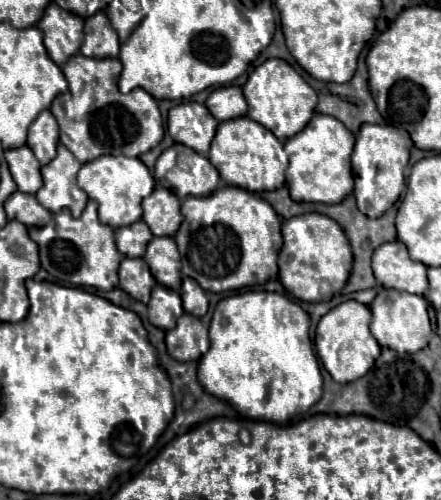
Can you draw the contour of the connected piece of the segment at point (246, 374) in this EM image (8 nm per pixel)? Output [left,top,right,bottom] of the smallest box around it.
[198,291,322,423]

